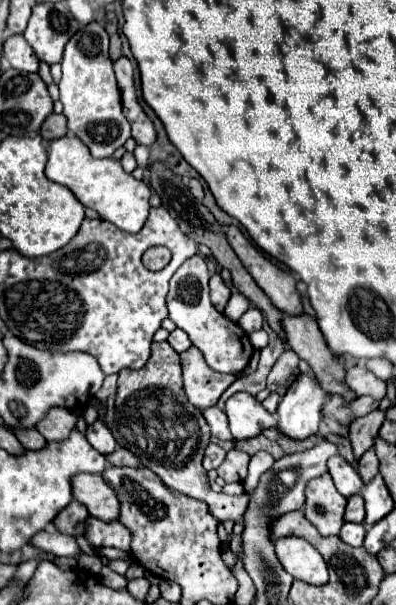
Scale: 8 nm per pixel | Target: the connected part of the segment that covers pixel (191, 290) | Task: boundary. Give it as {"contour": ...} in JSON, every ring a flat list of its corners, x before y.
{"contour":[[193,255,193,257,185,259,183,265,171,277,167,307,169,307,169,319,189,335,191,343,203,353,203,357,211,369,215,369,219,373,239,375,247,367,247,363,253,355,253,345,249,343,249,337,237,323,229,321,223,313,219,313,211,305,209,273,207,273,207,263,203,261,201,255]]}

